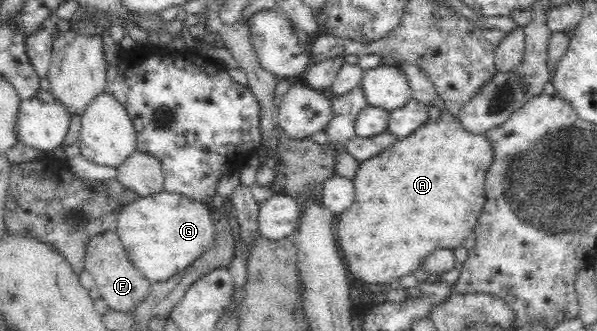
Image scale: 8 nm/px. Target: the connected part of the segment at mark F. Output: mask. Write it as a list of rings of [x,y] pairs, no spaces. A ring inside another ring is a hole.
[[[107,230],[94,235],[86,245],[85,268],[94,279],[95,287],[106,301],[109,309],[128,313],[146,298],[151,283],[143,277],[127,257],[124,245],[115,230]]]

